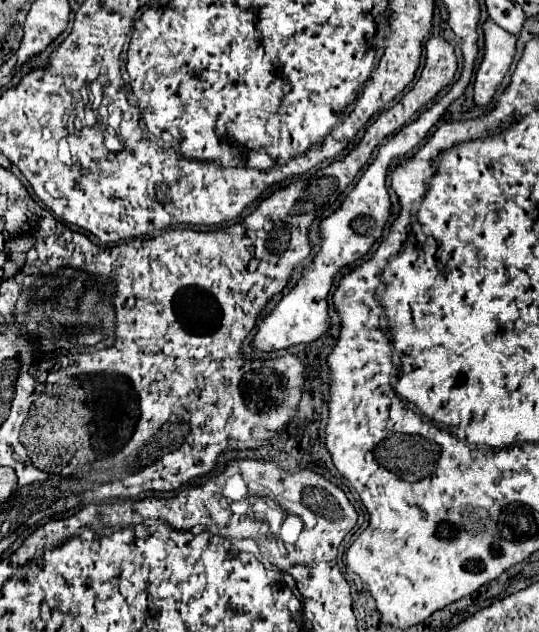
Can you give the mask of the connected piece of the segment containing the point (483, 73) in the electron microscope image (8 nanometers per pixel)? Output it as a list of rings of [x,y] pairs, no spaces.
[[[490,18],[482,24],[482,30],[484,30],[484,56],[478,66],[474,82],[474,102],[478,106],[486,106],[492,100],[516,52],[516,36],[494,24]]]

